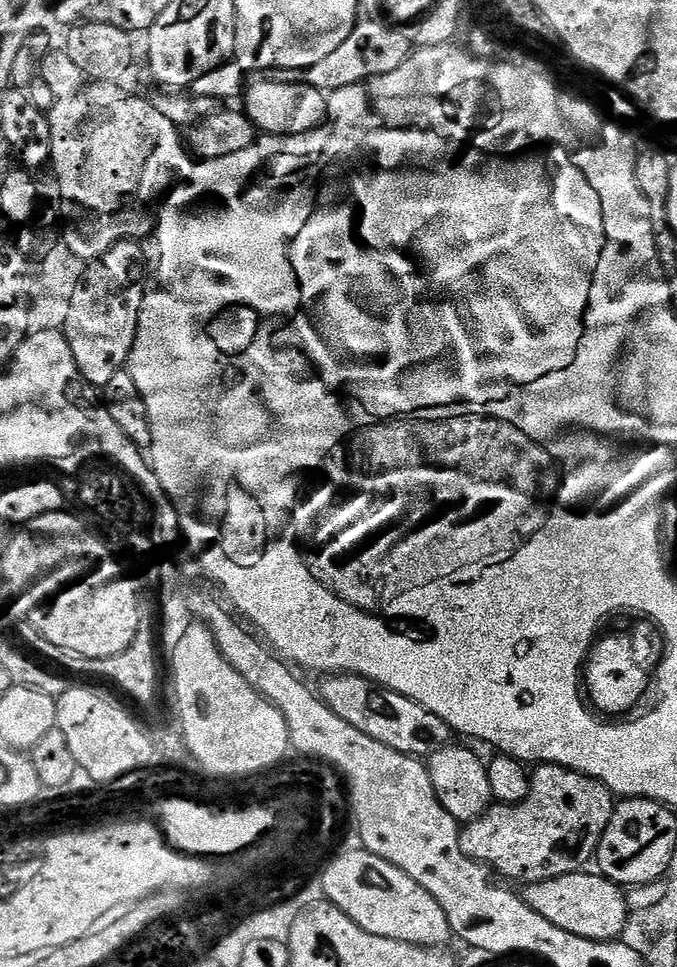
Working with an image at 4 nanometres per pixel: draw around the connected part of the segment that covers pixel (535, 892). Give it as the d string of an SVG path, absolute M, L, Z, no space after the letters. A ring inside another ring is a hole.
M588 871L571 872L565 876L550 878L546 882L523 885L522 895L526 906L542 914L546 922L554 922L554 926L570 934L595 941L620 940L630 915L625 893L621 885L595 871Z

